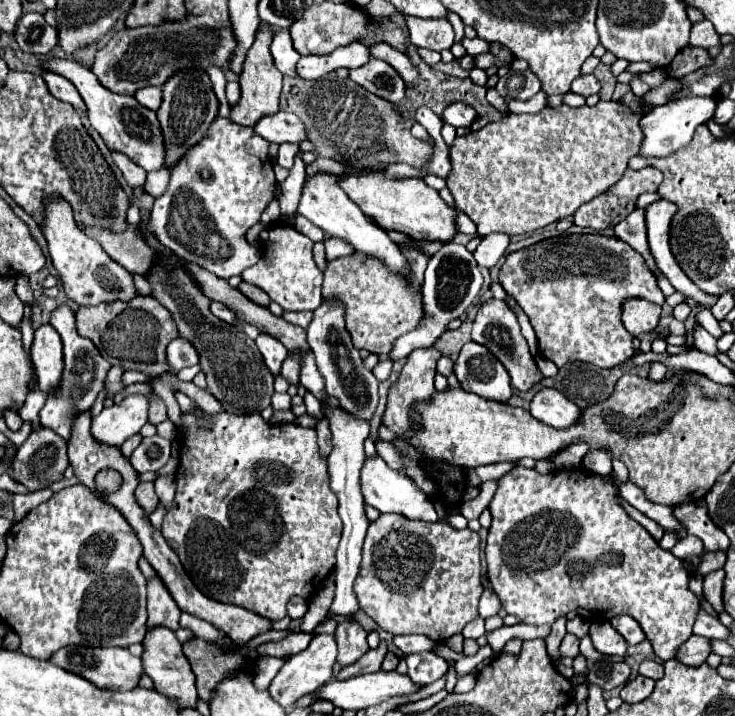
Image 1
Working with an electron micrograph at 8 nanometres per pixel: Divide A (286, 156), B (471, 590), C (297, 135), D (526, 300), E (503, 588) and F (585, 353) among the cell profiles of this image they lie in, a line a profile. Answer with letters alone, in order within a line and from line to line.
A
B
C
D F
E

